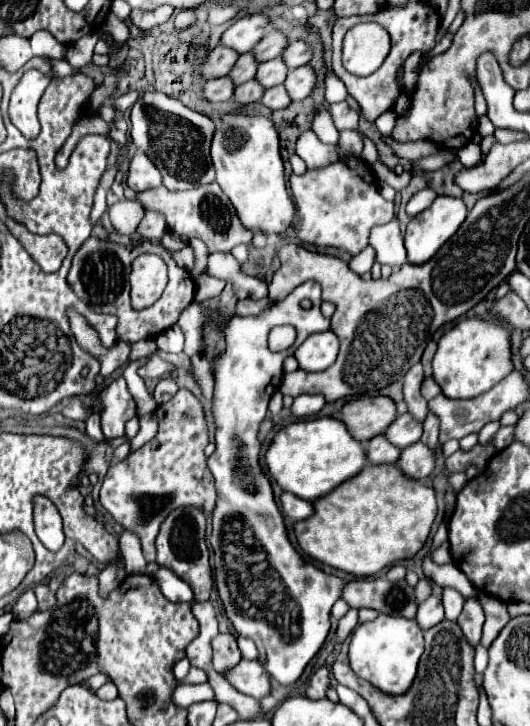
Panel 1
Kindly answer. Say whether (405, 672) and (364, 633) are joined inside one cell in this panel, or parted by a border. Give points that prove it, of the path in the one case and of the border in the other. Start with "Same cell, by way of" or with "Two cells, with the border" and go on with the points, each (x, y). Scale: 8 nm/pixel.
Same cell, by way of (385, 656)

